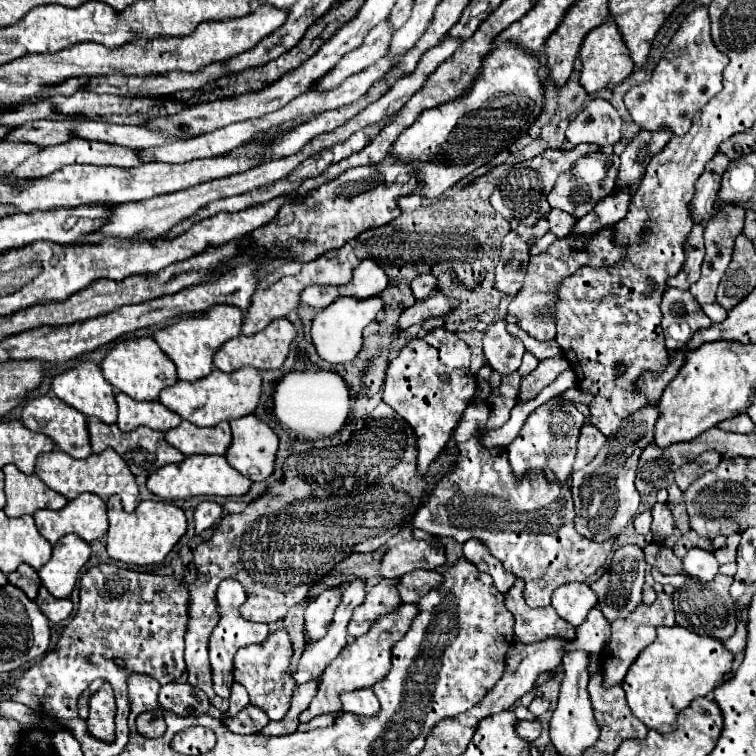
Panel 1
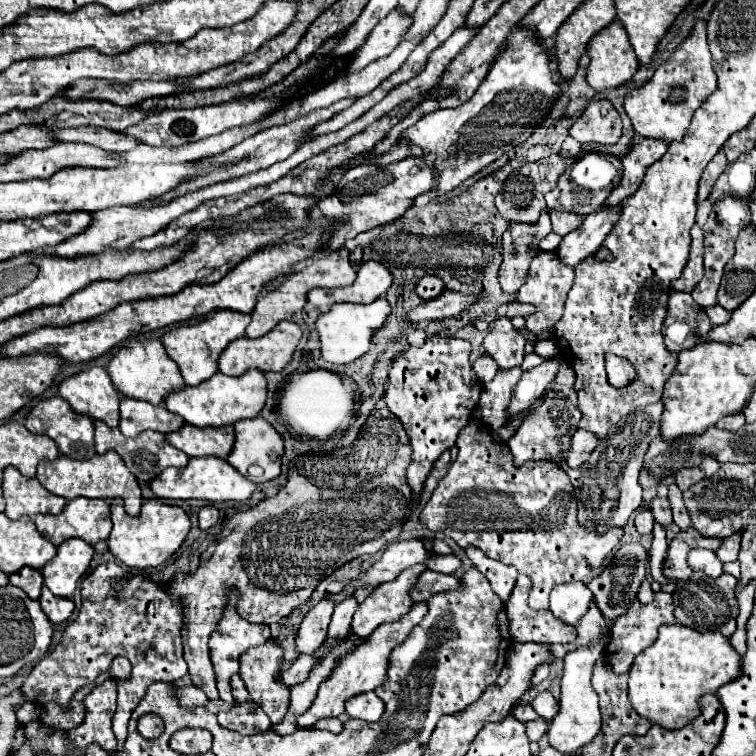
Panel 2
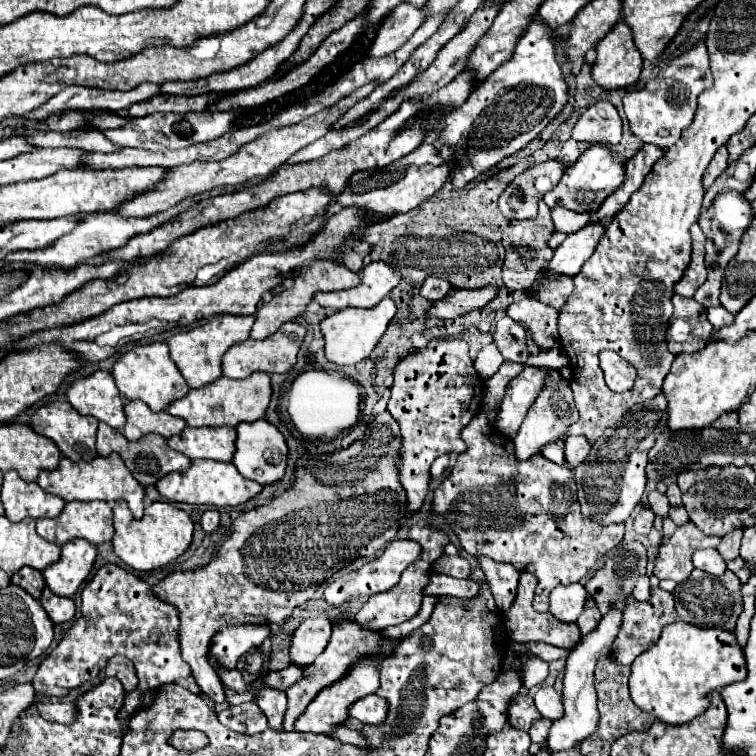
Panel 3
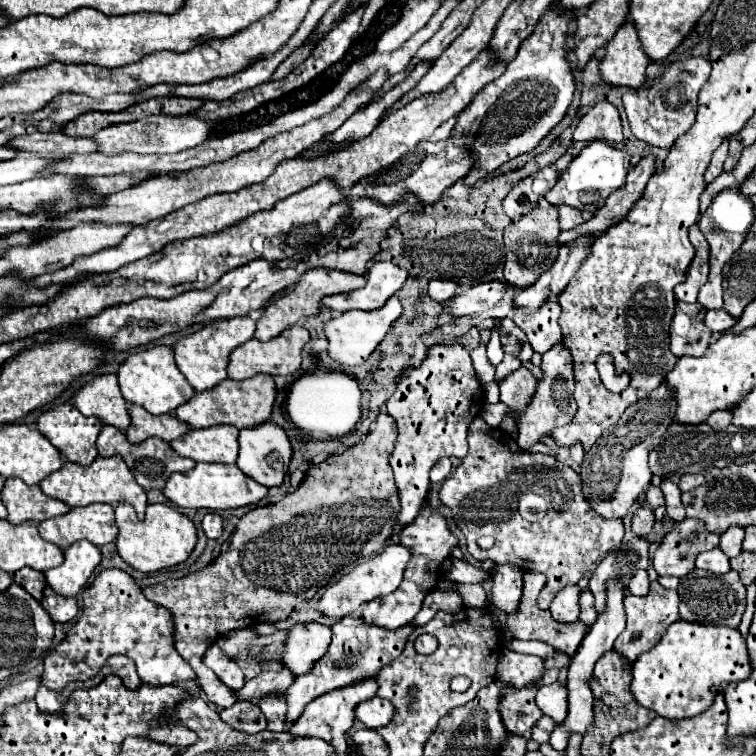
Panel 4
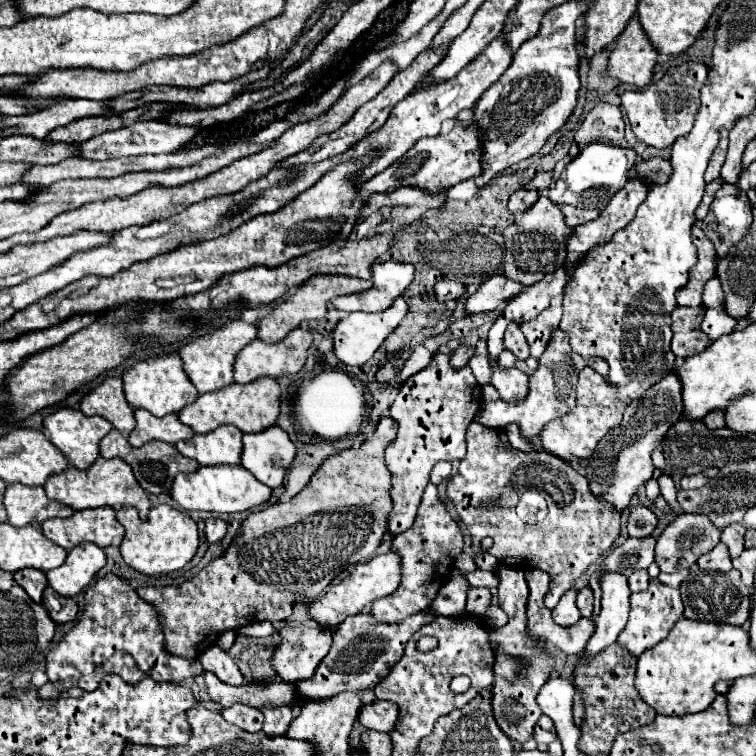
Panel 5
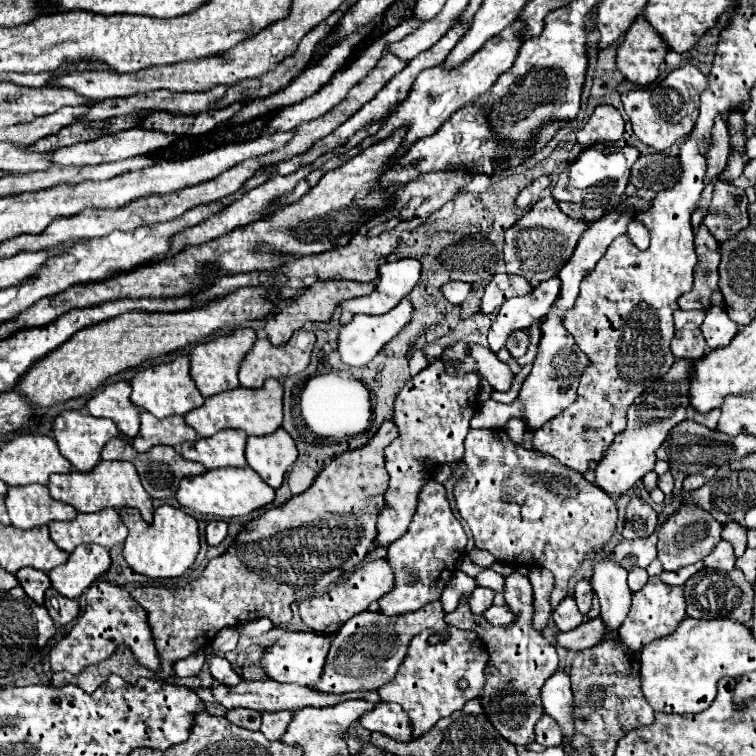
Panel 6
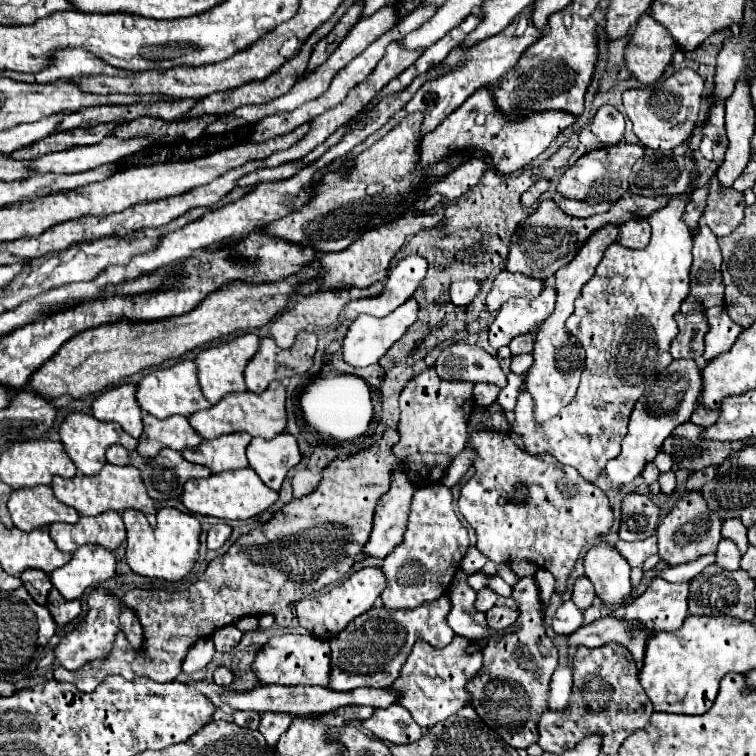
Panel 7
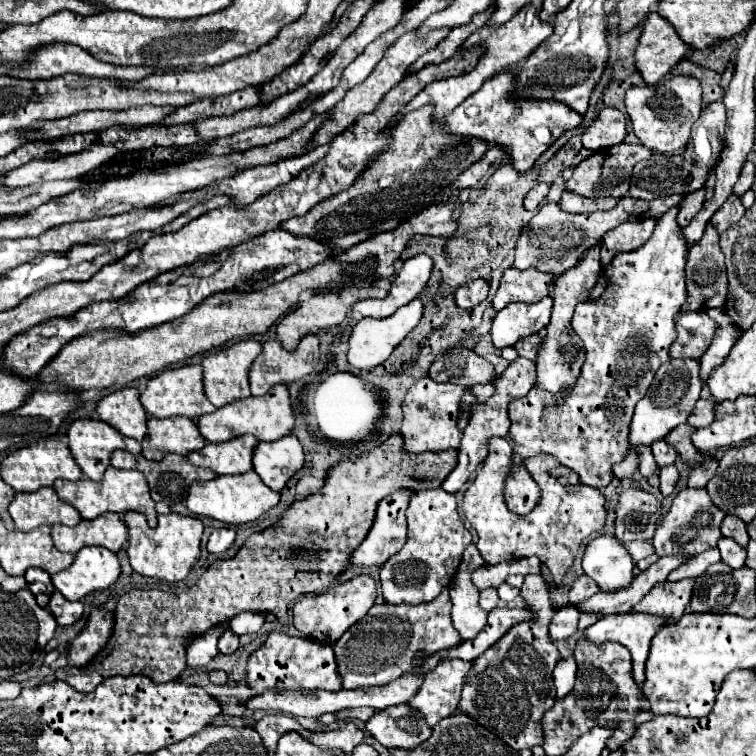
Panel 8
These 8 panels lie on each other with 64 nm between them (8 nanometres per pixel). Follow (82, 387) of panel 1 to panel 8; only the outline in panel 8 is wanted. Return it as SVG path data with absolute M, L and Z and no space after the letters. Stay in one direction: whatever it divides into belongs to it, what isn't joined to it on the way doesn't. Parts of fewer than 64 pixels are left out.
M124 388L104 396L98 402L96 412L100 414L100 420L108 422L122 436L142 440L146 434L148 414L140 404L140 392L136 388Z

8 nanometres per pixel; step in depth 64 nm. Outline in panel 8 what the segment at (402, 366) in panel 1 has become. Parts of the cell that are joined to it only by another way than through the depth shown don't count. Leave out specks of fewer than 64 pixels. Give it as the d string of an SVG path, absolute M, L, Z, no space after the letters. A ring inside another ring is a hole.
M420 378L406 394L402 404L404 422L402 422L402 436L404 446L410 452L438 452L448 448L458 448L462 440L462 432L456 426L460 400L468 388L460 388L456 384L438 384L432 378ZM394 492L380 502L376 520L360 546L350 554L352 566L380 566L406 542L406 508L412 492Z

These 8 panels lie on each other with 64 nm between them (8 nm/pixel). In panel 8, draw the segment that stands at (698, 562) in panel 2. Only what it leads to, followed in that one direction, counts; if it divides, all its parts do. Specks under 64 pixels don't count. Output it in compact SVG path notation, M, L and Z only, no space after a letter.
M720 538L718 548L722 552L722 562L730 568L742 568L746 564L746 548L736 544L732 538Z

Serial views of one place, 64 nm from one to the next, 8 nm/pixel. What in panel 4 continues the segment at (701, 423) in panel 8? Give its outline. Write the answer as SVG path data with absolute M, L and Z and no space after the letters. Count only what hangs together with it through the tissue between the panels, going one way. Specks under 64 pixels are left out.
M730 410L728 412L712 412L712 416L708 416L706 424L712 426L714 430L724 430L726 426L730 426L730 420L732 420Z

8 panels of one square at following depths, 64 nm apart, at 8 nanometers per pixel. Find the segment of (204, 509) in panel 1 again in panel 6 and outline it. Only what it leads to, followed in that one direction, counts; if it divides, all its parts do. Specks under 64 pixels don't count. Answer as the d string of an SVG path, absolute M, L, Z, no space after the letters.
M218 520L218 522L208 522L206 526L206 540L208 540L208 546L218 546L228 534L228 524Z

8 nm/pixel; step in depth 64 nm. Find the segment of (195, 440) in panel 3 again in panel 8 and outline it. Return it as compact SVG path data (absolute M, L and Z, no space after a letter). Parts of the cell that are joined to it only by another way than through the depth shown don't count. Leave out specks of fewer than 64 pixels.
M240 436L224 444L206 444L200 452L192 452L188 460L194 466L210 468L216 474L244 474L252 470L252 454L258 446L254 436Z

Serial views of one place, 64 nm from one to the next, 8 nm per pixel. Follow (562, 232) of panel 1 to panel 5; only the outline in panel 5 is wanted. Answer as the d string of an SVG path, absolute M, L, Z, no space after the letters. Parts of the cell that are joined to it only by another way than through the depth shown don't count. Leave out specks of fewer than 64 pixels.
M560 204L560 210L564 212L564 216L568 220L568 226L586 224L600 214L598 210L582 210L582 208L576 208L576 206L570 206L570 204Z

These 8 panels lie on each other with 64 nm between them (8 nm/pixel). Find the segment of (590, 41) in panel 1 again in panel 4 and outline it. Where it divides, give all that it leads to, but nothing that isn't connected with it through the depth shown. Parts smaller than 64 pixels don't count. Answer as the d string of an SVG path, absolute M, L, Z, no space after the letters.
M626 20L620 30L616 32L616 36L610 40L608 48L606 48L606 56L600 62L600 74L602 80L612 84L612 86L628 86L628 88L640 88L646 82L646 68L650 64L650 56L644 52L640 40L638 40L638 32L634 28L632 20Z

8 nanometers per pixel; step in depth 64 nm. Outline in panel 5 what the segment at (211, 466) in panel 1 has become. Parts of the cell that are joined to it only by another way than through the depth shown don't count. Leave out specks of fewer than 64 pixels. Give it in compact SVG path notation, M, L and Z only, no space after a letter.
M216 466L216 468L198 468L192 474L180 474L174 480L170 496L182 510L204 510L204 512L218 512L218 514L234 514L252 510L270 500L272 488L258 482L252 472L242 466Z

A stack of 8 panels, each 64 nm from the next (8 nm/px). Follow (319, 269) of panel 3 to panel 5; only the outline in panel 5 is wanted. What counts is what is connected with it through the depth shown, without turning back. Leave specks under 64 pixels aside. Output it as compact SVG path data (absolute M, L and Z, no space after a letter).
M312 276L312 280L308 280L308 284L296 288L296 292L282 302L280 306L276 306L268 318L264 318L258 326L258 336L264 342L276 344L280 340L284 340L288 336L290 330L298 328L300 322L304 320L322 320L326 318L326 310L332 298L336 296L348 296L348 294L358 294L358 292L366 292L372 288L370 280L356 280L356 278L348 278L348 276Z

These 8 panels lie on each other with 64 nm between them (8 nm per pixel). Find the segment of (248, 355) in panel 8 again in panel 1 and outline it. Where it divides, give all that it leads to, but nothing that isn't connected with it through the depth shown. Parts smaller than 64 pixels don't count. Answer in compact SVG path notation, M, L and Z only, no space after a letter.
M216 304L216 308L210 308L206 314L180 318L172 326L158 330L154 334L154 340L164 350L164 354L176 364L178 378L188 380L188 382L196 382L200 378L206 378L214 370L212 358L218 352L218 348L224 342L242 334L242 330L240 330L242 322L244 322L242 310L236 310L236 308L224 306L224 304Z

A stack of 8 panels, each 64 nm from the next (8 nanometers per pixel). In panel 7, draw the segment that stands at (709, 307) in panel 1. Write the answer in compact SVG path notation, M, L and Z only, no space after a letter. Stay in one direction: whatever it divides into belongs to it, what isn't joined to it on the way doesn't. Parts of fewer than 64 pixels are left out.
M724 306L710 308L706 312L706 316L710 322L710 330L708 330L708 340L706 340L704 360L710 362L732 348L732 344L736 342L736 338L742 332L742 328L736 326L736 322L732 322L732 318L728 316Z

